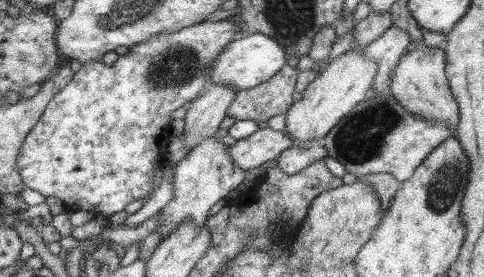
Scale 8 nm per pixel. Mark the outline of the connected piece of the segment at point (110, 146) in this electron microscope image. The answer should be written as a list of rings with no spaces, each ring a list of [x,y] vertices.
[[[228,19],[214,23],[202,22],[180,29],[178,32],[159,34],[152,37],[148,42],[136,44],[136,46],[130,48],[130,51],[126,55],[118,56],[113,65],[106,66],[101,60],[92,60],[92,62],[82,64],[80,70],[74,73],[73,81],[64,87],[62,91],[59,91],[49,102],[45,114],[41,116],[41,121],[29,133],[25,139],[25,143],[21,146],[20,154],[17,158],[17,167],[20,169],[21,178],[30,189],[38,191],[44,197],[56,197],[56,199],[60,199],[60,201],[63,201],[65,207],[100,213],[100,215],[108,217],[112,213],[124,211],[124,207],[130,201],[136,201],[140,197],[144,197],[144,195],[148,195],[148,193],[153,193],[154,191],[150,191],[150,189],[152,189],[152,179],[154,179],[154,167],[156,167],[156,161],[159,161],[159,167],[162,167],[162,159],[164,157],[152,157],[152,155],[162,155],[160,151],[171,140],[170,133],[172,133],[172,129],[170,129],[170,123],[172,123],[172,113],[180,107],[187,107],[191,103],[190,100],[196,96],[198,91],[211,81],[207,74],[209,65],[214,63],[214,61],[218,61],[218,55],[222,55],[226,47],[239,37],[239,34],[240,22],[232,22],[232,20]]]

